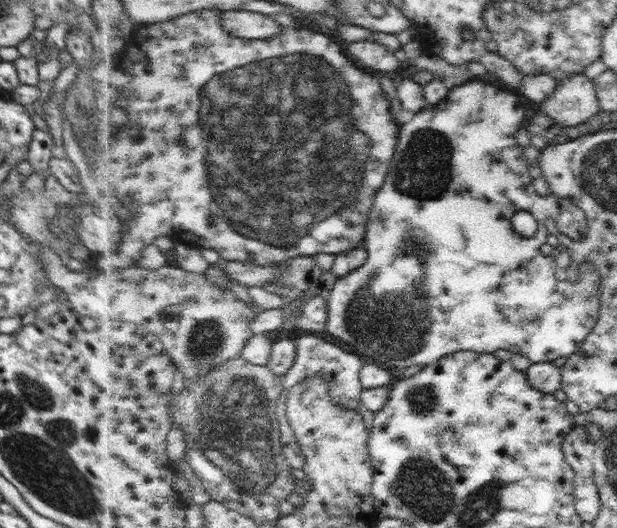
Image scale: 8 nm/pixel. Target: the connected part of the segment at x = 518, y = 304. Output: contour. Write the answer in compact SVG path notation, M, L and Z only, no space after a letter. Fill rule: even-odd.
M475 78L466 84L457 83L448 98L436 105L428 105L408 123L402 125L401 142L397 149L394 166L391 168L389 178L385 186L378 192L377 202L373 209L373 215L369 223L369 231L365 239L369 252L368 263L360 270L354 270L349 276L338 279L335 289L331 293L328 302L328 328L330 334L336 338L348 342L354 350L362 356L366 363L374 362L380 366L414 366L422 364L426 366L438 362L440 358L460 352L460 350L478 350L482 353L493 353L506 349L512 353L522 353L530 356L535 363L553 361L556 358L569 358L575 356L581 350L585 339L593 330L600 318L600 274L592 264L586 264L579 272L580 292L578 294L562 294L562 286L570 286L569 281L558 282L556 280L556 260L552 255L542 254L542 246L546 244L546 220L553 218L558 231L564 233L572 240L584 239L589 227L584 211L570 200L558 198L558 196L540 196L534 186L532 166L526 158L526 148L520 148L518 142L518 130L529 123L528 100L520 92L514 92L504 86L486 84L484 80ZM520 210L530 210L538 218L539 228L534 237L524 238L514 228L514 216Z

